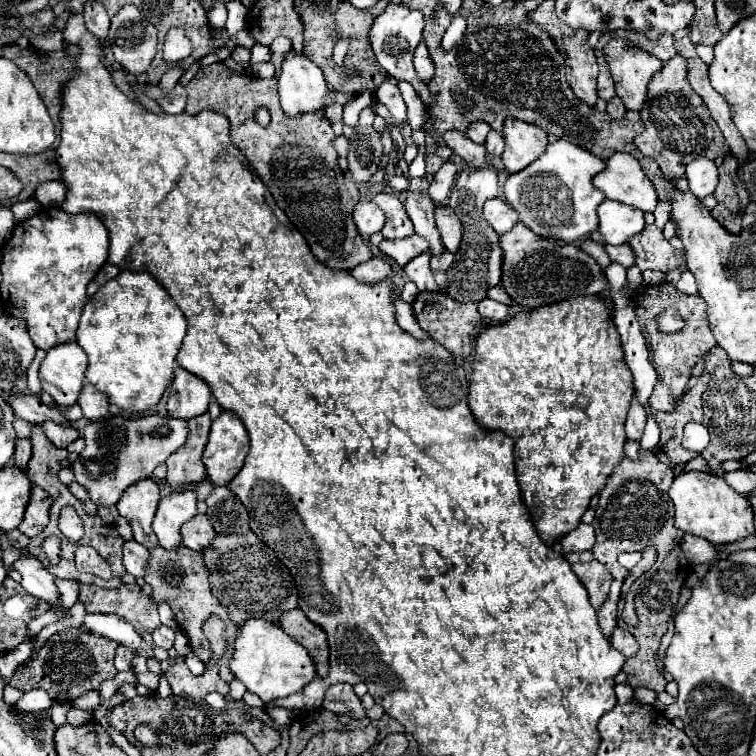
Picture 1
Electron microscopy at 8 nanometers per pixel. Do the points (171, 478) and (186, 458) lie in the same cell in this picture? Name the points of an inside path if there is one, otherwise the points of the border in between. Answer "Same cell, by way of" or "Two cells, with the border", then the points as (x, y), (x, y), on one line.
Same cell, by way of (179, 467)

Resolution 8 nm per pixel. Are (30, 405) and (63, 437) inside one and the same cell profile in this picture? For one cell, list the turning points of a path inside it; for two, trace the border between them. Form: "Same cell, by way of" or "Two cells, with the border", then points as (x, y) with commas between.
Two cells, with the border (40, 425), (47, 421), (56, 422), (56, 424), (61, 425), (71, 425)

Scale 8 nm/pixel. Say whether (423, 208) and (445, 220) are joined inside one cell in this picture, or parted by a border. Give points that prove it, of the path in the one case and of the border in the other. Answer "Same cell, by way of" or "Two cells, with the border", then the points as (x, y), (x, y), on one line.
Two cells, with the border (436, 206), (435, 223), (438, 227), (439, 235), (441, 235), (442, 237), (442, 242), (444, 243), (445, 251)

